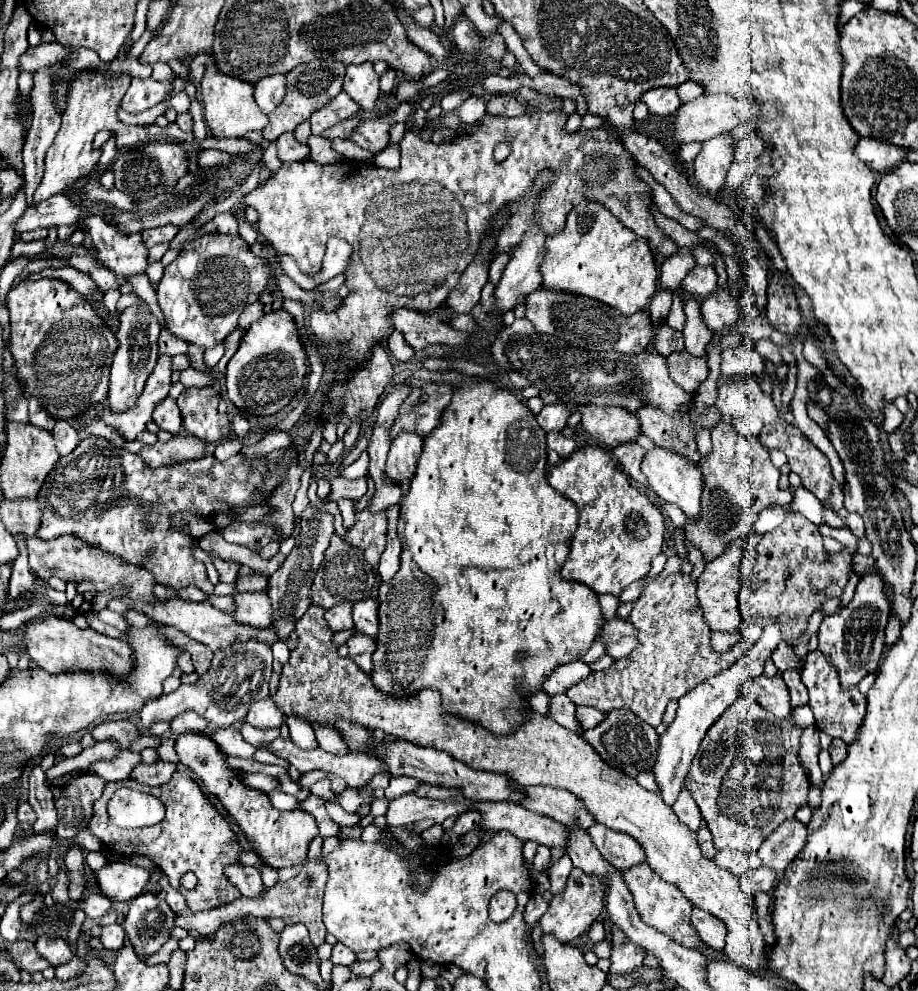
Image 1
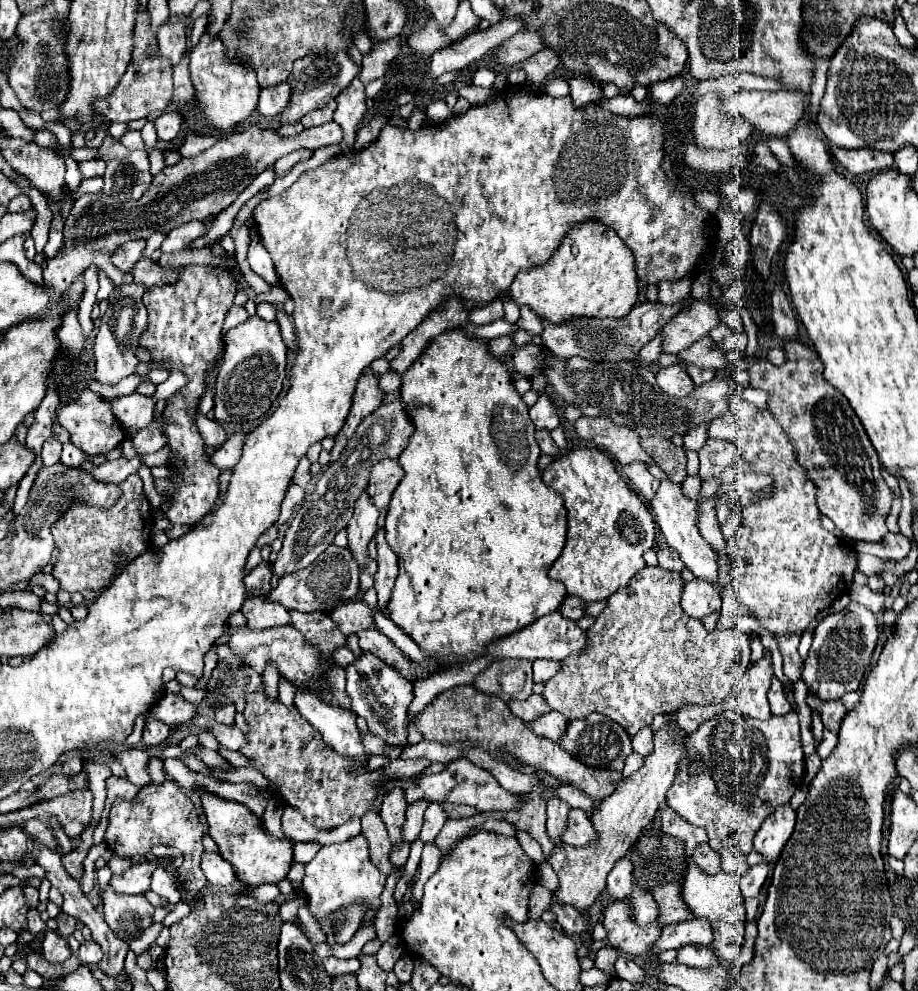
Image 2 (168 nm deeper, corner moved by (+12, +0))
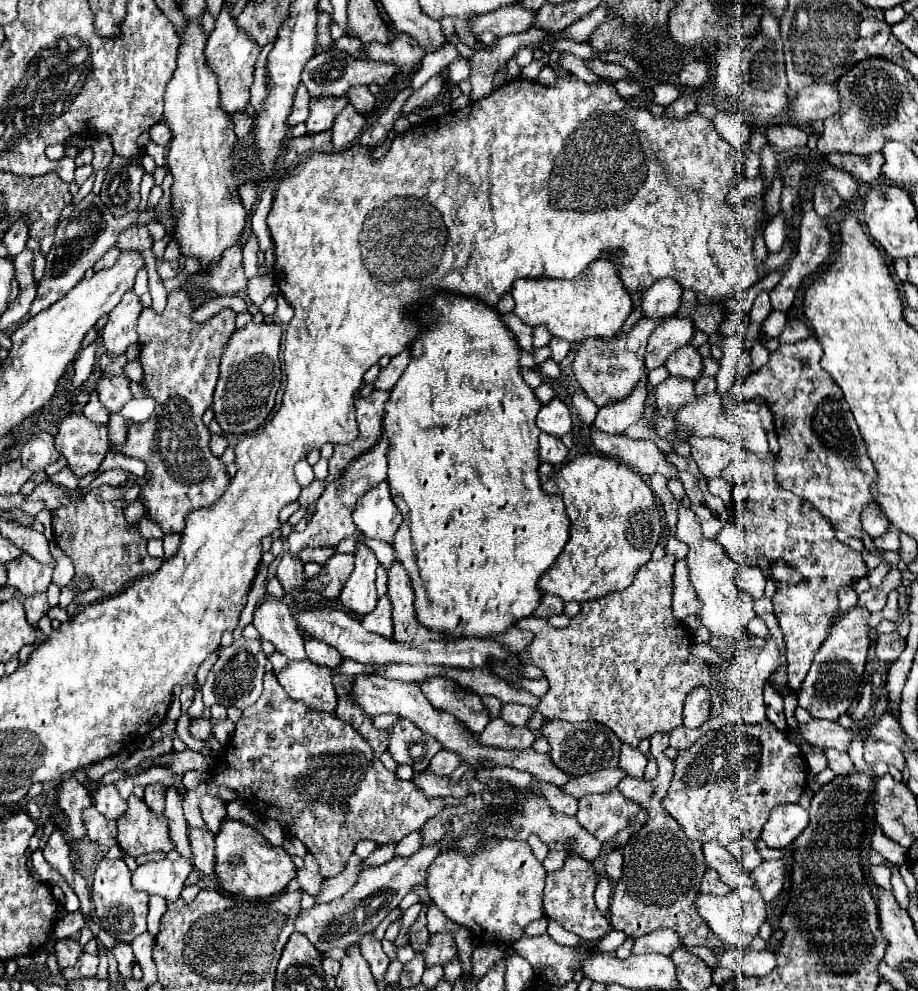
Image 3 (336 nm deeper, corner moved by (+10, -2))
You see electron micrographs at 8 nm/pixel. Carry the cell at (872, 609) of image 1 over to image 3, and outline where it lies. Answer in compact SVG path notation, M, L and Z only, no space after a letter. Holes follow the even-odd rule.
M858 628L842 630L842 640L826 640L814 656L810 672L798 694L798 704L802 708L806 708L814 718L838 720L840 714L844 714L850 708L852 700L858 694L870 642L868 642L868 638L864 640L862 630L860 630L860 634L854 630L858 630ZM858 636L862 636L862 638L858 638ZM850 642L856 642L856 644L850 644Z

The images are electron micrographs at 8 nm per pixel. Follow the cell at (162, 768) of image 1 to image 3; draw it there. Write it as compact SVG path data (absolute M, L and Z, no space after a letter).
M114 784L100 786L92 804L96 806L96 810L100 810L100 814L104 814L110 820L118 820L128 810L128 802L124 798L120 798Z

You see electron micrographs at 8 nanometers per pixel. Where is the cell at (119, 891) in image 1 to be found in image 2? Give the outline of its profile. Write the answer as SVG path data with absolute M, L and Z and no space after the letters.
M172 856L166 858L158 858L158 860L146 860L142 864L134 864L130 866L122 876L114 876L110 880L110 884L114 886L116 892L124 892L124 894L144 894L150 890L150 880L152 880L152 872L160 866L160 868L168 868L168 864L172 862Z

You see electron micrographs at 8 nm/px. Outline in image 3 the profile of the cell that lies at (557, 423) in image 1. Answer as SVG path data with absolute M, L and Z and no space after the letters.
M552 398L548 404L544 404L536 416L536 426L554 436L564 436L572 428L572 416L564 402L558 398Z

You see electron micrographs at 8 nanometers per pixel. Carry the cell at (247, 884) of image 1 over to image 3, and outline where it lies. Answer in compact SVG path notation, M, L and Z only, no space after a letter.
M198 828L188 830L190 846L194 852L194 868L198 868L206 876L214 876L216 856L214 856L214 836L210 832L202 832Z

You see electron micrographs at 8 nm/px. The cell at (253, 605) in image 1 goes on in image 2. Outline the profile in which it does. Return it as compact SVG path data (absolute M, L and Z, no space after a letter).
M264 594L246 598L242 614L248 620L248 628L256 628L256 630L290 624L290 612L282 604L270 602Z

